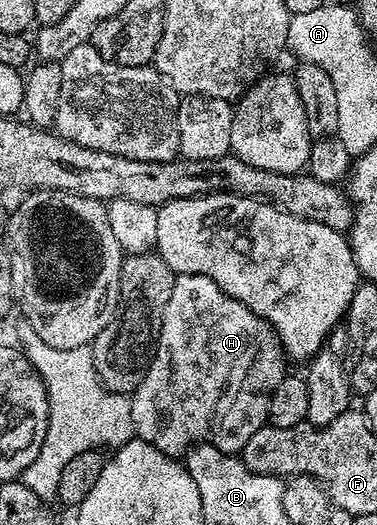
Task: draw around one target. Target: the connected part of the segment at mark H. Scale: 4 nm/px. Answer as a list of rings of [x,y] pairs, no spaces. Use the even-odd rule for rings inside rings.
[[[201,274],[179,275],[174,280],[174,292],[170,292],[170,300],[164,309],[160,334],[156,338],[156,349],[152,356],[150,368],[146,372],[142,384],[138,384],[136,391],[130,395],[132,428],[135,437],[152,444],[154,448],[158,448],[159,452],[166,453],[170,458],[175,459],[187,455],[188,451],[197,444],[213,446],[222,451],[223,454],[235,455],[237,452],[243,451],[246,440],[250,440],[250,436],[254,436],[254,432],[258,432],[258,428],[262,428],[268,421],[270,396],[274,392],[274,388],[278,388],[278,384],[282,384],[286,373],[284,362],[286,363],[284,349],[280,347],[278,336],[272,331],[272,325],[269,322],[254,316],[254,312],[250,312],[250,308],[246,308],[246,304],[226,296],[226,292],[222,292],[222,288],[218,288],[218,284],[214,280]]]

